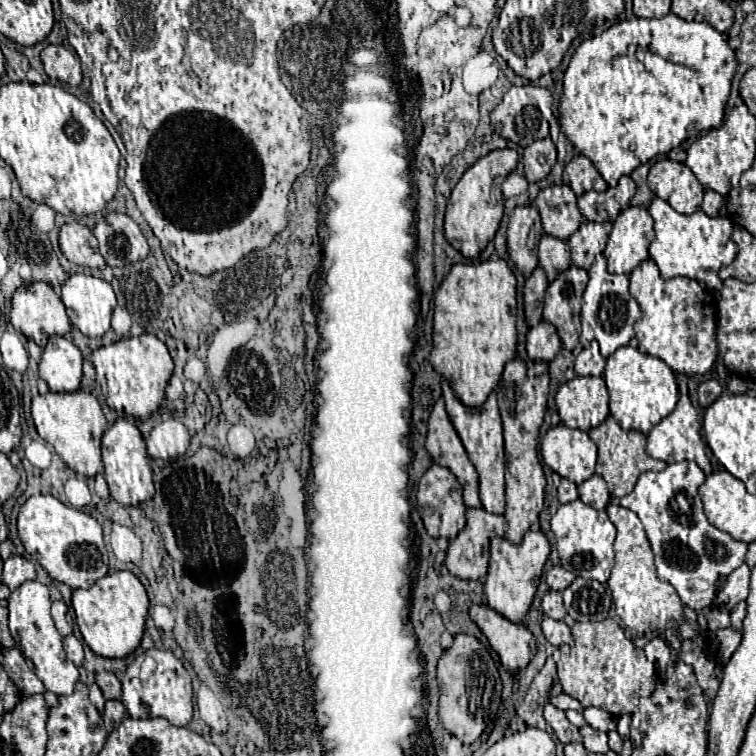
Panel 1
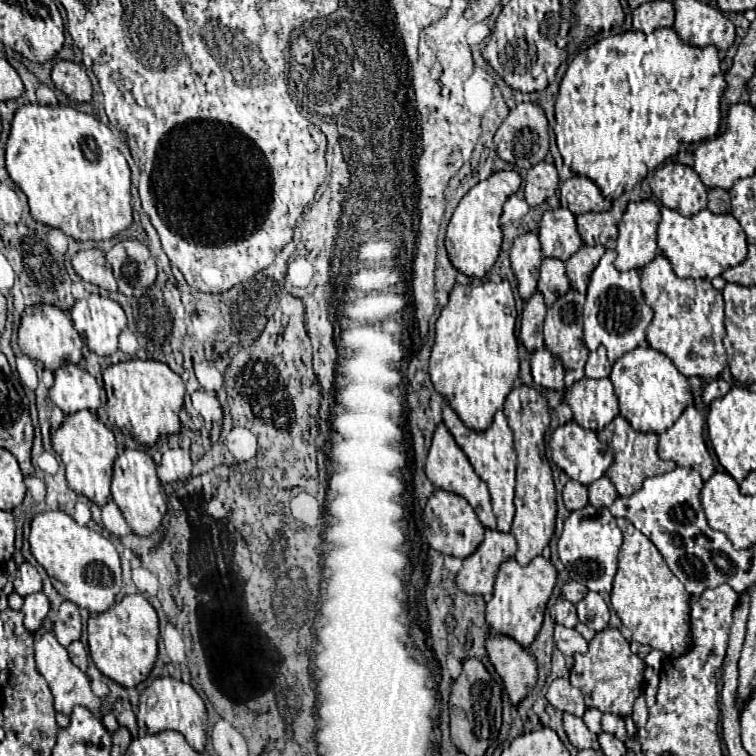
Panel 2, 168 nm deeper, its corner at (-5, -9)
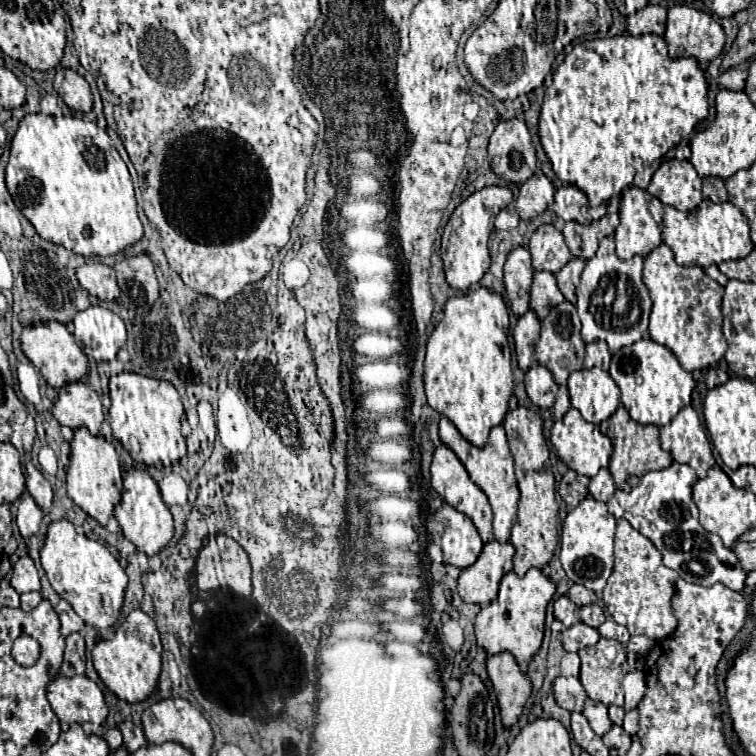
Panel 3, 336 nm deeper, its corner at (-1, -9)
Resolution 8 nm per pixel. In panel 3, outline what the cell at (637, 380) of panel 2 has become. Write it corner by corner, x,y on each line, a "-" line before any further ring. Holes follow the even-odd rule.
645,337
627,349
619,349
611,359
609,373
621,389
621,403
637,423
651,423
657,427
667,425
685,405
691,403
691,391
695,387
691,373
679,365
671,349
653,339

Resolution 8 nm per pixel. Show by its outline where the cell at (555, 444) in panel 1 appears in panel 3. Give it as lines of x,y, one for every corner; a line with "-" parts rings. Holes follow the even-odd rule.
573,407
565,413
565,417
561,421
557,421
553,425
551,443
555,445
557,455
561,457
561,461
569,469
573,469
573,471
577,471
581,475
587,475
587,477
593,477
601,467
607,467
609,459
611,459
611,453
613,453
611,439
607,435
603,435
597,425
591,425
589,421
583,421
581,413
577,409
573,409

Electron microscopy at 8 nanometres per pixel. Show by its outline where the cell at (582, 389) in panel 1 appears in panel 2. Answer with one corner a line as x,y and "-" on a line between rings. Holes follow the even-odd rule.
583,377
565,391
565,403
573,411
573,421
589,431
601,431
617,415
617,397
609,379

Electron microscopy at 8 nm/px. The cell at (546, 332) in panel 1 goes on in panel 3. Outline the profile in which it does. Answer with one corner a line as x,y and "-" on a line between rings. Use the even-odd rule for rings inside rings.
533,365
525,375
525,391
531,403
539,409
551,409
557,395
557,383
543,365

